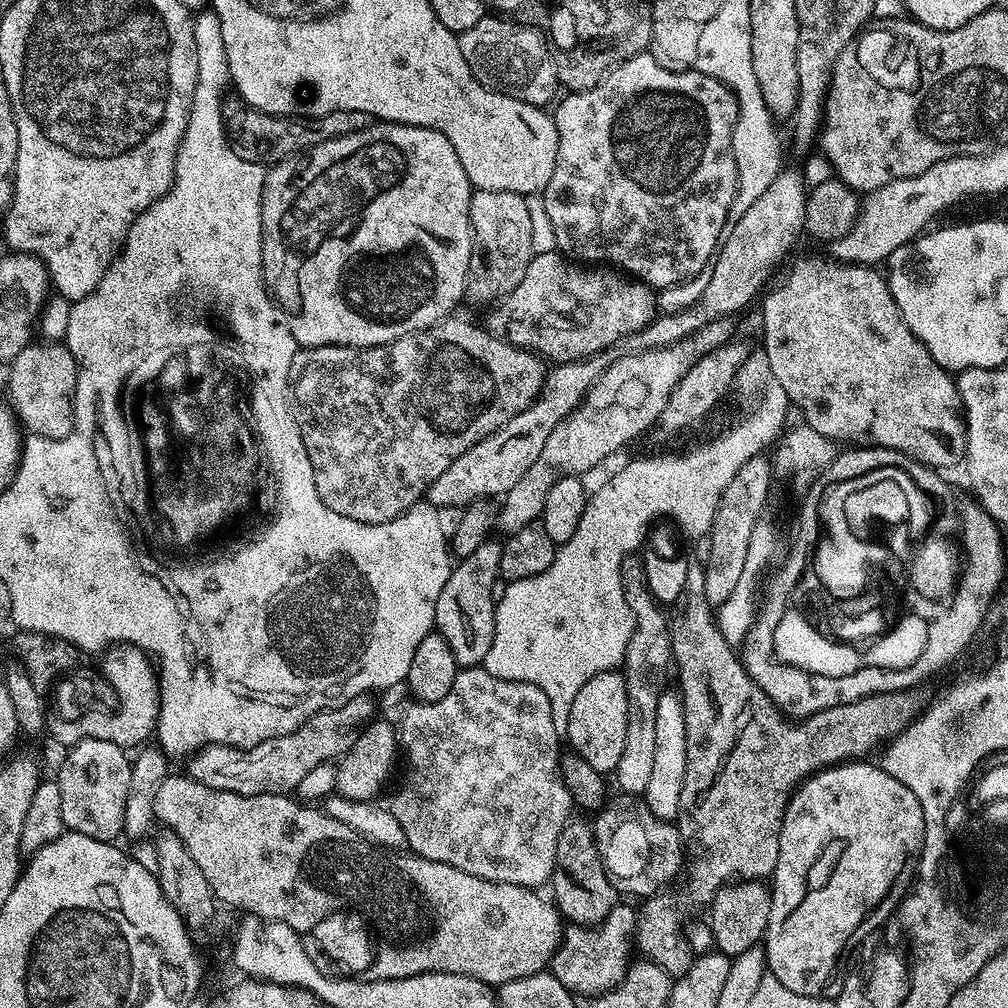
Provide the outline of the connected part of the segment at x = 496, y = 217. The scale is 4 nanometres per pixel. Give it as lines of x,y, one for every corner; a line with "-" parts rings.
506,190
473,191
470,198
472,253
468,267
466,296
476,304
499,302
522,282
534,255
530,238
530,206
521,193

